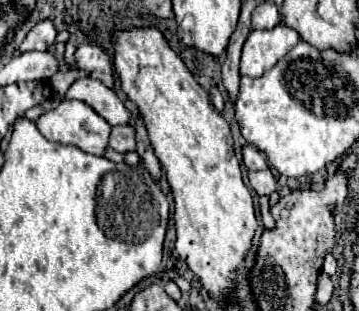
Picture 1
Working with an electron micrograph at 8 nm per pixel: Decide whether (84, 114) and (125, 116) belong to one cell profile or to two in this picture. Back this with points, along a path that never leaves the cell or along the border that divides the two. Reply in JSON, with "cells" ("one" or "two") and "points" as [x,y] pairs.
{"cells":"two","points":[[65,98],[78,99],[87,103],[87,105],[91,105],[112,126]]}

